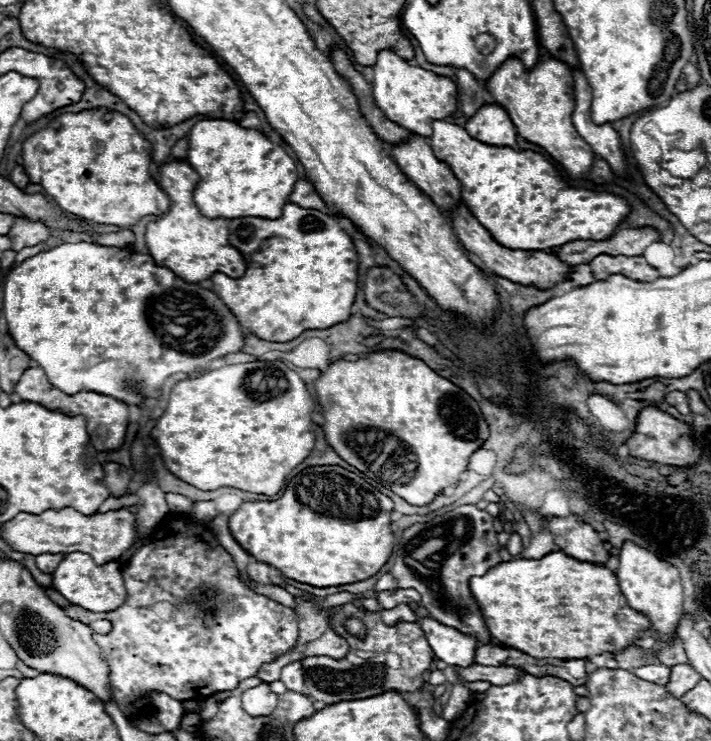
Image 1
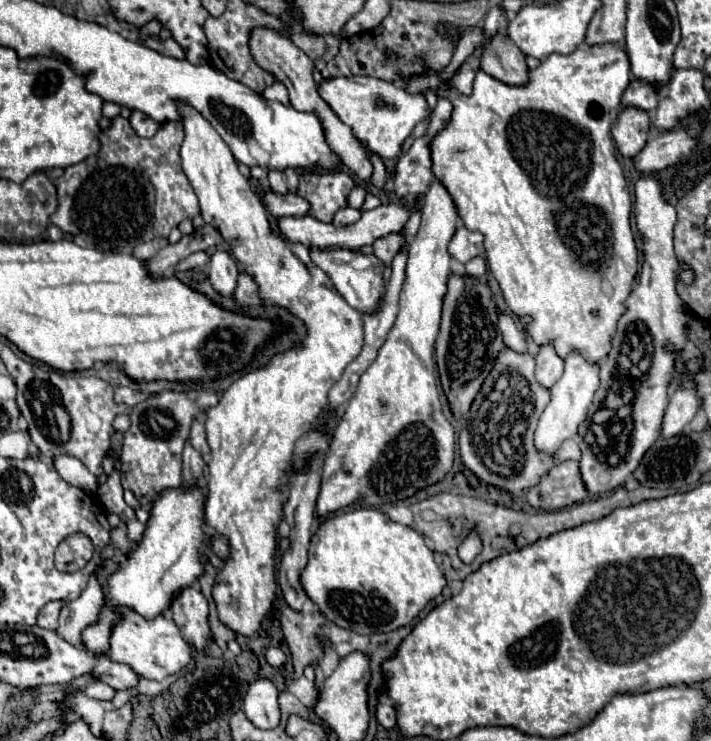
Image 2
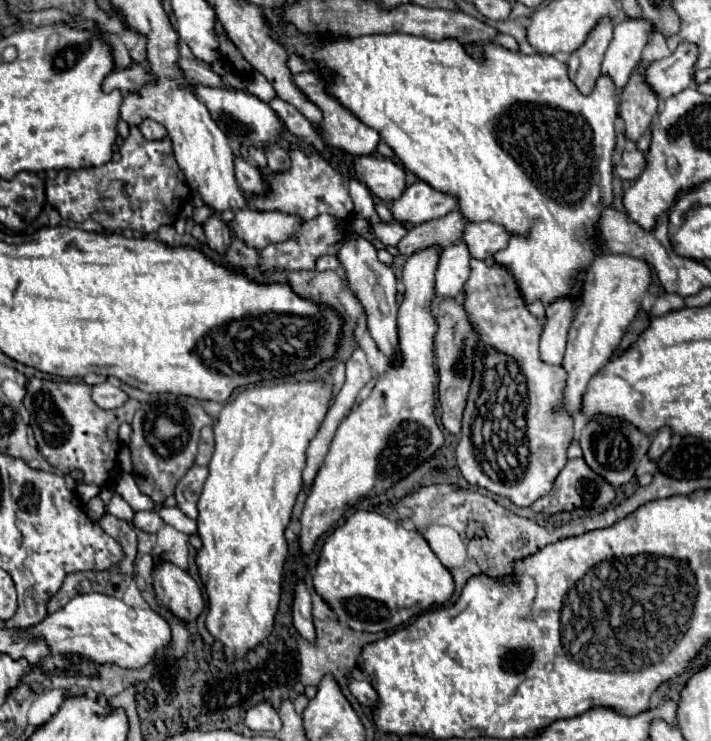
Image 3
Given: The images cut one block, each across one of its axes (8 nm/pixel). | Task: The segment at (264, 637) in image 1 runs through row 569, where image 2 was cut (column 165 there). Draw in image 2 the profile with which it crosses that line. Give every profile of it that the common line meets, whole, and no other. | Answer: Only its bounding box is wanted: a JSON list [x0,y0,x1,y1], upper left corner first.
[50,116,198,252]

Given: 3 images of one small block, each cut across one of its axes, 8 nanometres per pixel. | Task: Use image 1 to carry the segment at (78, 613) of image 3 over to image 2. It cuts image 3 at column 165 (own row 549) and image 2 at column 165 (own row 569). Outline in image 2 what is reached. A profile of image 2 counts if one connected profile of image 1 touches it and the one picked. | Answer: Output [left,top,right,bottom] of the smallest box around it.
[106,606,190,680]

